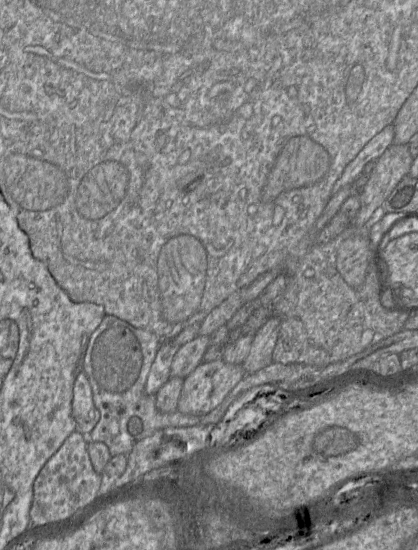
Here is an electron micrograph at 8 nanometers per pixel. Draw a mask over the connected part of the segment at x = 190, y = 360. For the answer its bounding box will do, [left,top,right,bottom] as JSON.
[170,335,210,377]

